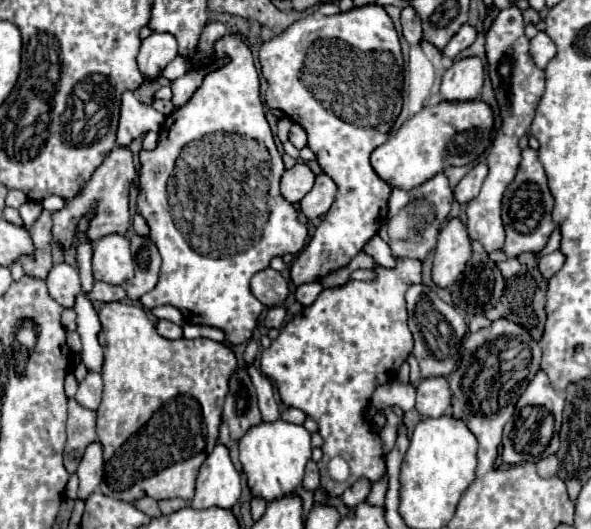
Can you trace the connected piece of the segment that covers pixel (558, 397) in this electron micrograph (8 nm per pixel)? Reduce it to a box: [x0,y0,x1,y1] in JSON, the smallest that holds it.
[516,371,566,455]

